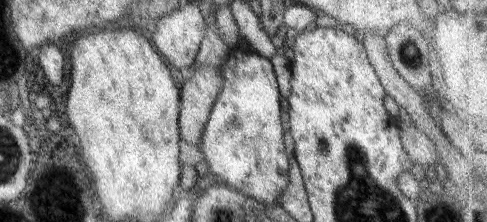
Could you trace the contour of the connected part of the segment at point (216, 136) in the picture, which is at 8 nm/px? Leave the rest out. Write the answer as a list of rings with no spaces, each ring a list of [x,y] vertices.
[[[248,46],[231,51],[220,66],[225,85],[214,104],[203,133],[200,152],[218,177],[226,184],[261,204],[279,204],[283,189],[289,184],[288,155],[284,148],[282,97],[278,91],[272,62]]]

